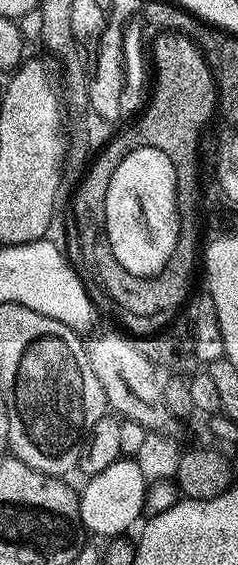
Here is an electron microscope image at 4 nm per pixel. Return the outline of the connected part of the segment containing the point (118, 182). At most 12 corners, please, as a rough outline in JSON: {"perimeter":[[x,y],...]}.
{"perimeter":[[137,148],[107,180],[107,239],[158,276],[179,243],[173,160]]}

